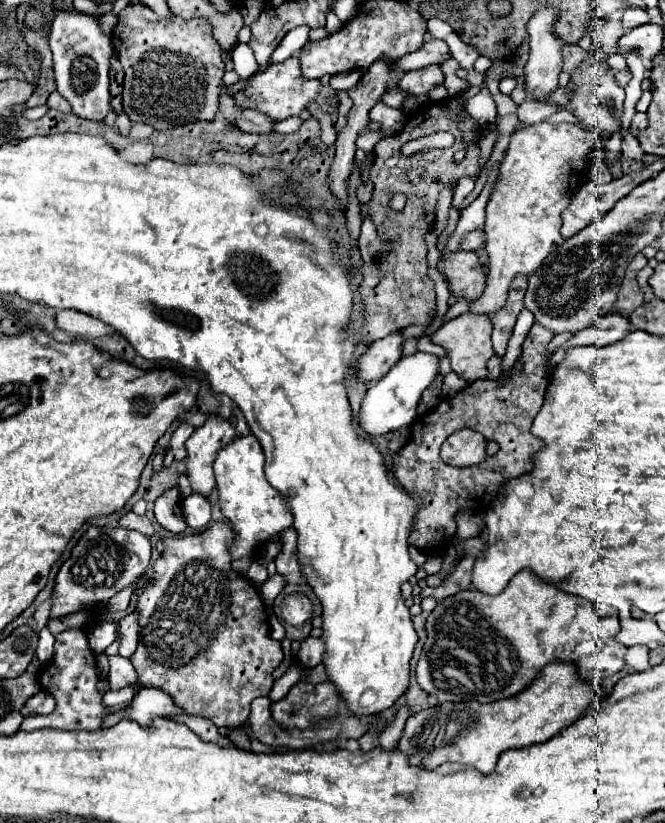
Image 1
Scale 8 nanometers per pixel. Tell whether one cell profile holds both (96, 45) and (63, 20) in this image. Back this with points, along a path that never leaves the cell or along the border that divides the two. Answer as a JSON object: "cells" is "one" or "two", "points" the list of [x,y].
{"cells":"one","points":[[93,38]]}

